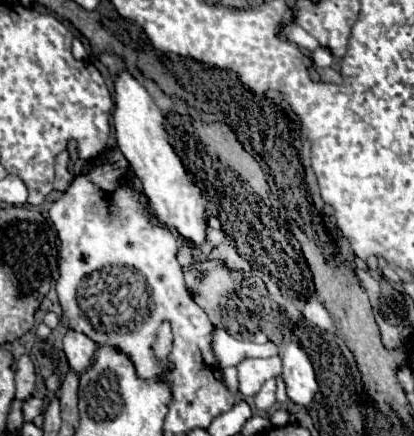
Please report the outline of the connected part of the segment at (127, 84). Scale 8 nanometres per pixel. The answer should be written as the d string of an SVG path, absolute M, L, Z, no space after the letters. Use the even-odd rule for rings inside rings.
M120 69L114 79L114 129L116 141L124 157L130 161L132 171L138 175L144 187L144 195L150 199L150 205L158 219L174 227L182 237L190 239L194 245L202 245L206 241L206 221L204 209L206 199L202 191L188 177L180 157L174 153L166 139L164 131L164 115L152 101L146 87L126 69Z

